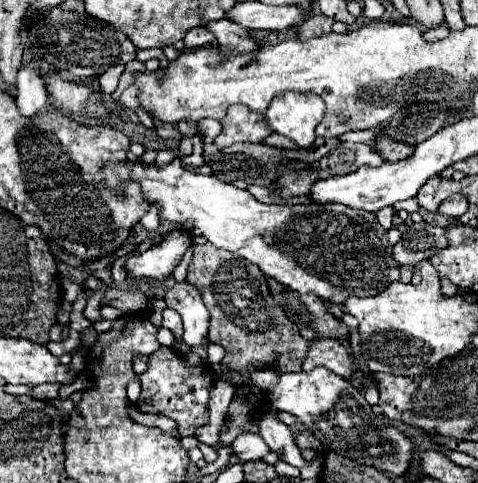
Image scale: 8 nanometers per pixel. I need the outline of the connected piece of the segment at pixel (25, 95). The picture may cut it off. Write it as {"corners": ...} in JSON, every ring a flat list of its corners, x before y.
{"corners":[[28,62,18,72,18,94,16,94,16,106,22,116,32,118,48,100,46,88,42,86,42,80,38,78,40,70,36,62]]}

